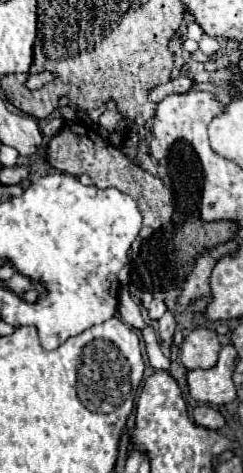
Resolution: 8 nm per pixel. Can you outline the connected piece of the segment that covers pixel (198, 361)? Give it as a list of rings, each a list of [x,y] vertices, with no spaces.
[[[196,327],[190,331],[182,345],[180,345],[180,357],[182,365],[190,369],[210,369],[220,353],[222,345],[218,339],[218,333],[206,327]]]

